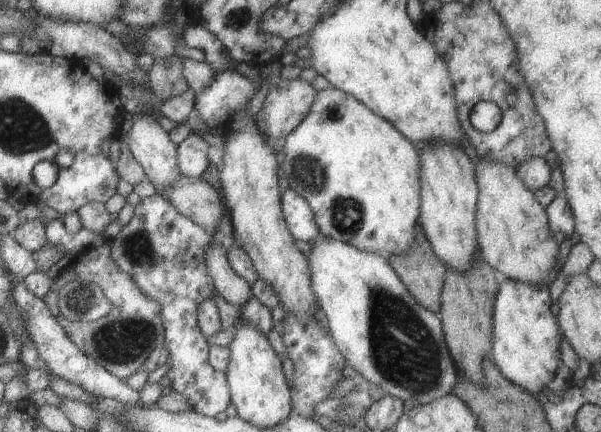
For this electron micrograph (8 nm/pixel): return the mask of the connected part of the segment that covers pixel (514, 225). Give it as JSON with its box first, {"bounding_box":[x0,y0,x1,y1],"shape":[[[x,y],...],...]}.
{"bounding_box":[474,157,560,285],"shape":[[[479,157],[479,164],[474,166],[476,183],[478,186],[478,199],[476,204],[476,217],[475,226],[478,240],[478,252],[480,257],[487,262],[487,264],[495,271],[495,274],[499,278],[507,278],[511,281],[519,281],[528,283],[529,285],[547,285],[554,280],[556,274],[560,271],[557,266],[557,250],[559,243],[552,237],[551,231],[548,227],[548,220],[546,219],[546,210],[535,200],[533,192],[531,192],[524,184],[521,179],[517,176],[515,169],[510,166],[503,165],[502,163],[496,163],[493,161],[486,161]]]}

